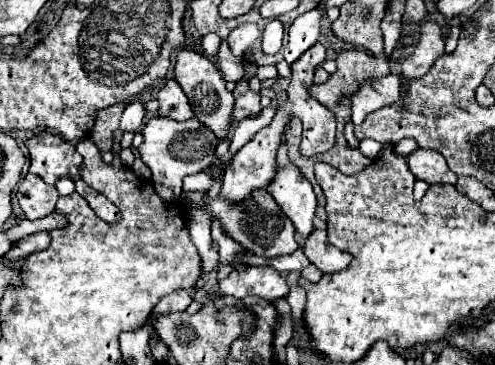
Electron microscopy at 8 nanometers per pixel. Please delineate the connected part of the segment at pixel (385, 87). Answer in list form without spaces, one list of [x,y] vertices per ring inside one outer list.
[[[385,76],[379,80],[369,80],[363,84],[363,88],[353,96],[353,124],[359,126],[363,118],[379,108],[385,108],[387,104],[395,104],[401,96],[401,78],[399,76]]]

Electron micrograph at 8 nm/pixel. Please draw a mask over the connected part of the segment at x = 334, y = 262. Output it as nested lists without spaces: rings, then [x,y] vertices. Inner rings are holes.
[[[325,230],[311,232],[311,236],[303,242],[303,252],[309,262],[315,264],[323,274],[341,272],[351,262],[351,256],[347,252],[341,252],[327,242]]]

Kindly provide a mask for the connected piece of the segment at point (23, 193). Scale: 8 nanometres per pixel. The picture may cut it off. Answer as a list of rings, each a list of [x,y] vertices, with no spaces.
[[[29,172],[17,186],[17,198],[25,216],[29,220],[39,220],[55,210],[55,202],[59,194],[55,186],[43,184],[39,176]]]

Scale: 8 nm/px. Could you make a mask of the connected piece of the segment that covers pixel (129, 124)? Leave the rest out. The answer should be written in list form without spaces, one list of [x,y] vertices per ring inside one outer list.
[[[129,102],[123,116],[121,116],[121,130],[129,130],[129,132],[137,132],[143,124],[143,116],[145,116],[145,110],[143,110],[143,104],[141,102]]]

